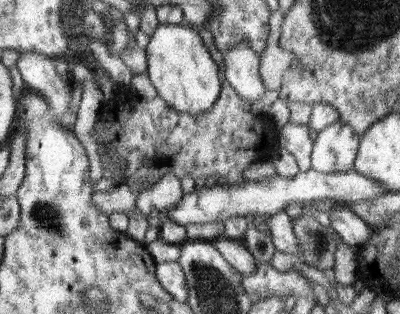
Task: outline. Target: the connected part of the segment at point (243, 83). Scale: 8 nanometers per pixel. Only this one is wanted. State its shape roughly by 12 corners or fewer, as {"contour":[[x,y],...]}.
{"contour":[[245,40],[223,54],[225,80],[253,104],[267,92]]}

